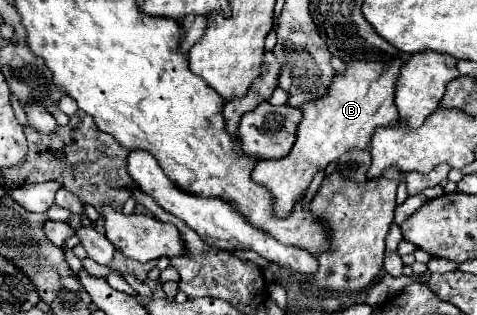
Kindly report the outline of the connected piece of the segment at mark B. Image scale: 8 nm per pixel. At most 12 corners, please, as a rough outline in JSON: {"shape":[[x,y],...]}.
{"shape":[[349,60],[251,174],[287,216],[313,176],[397,122],[403,60]]}

